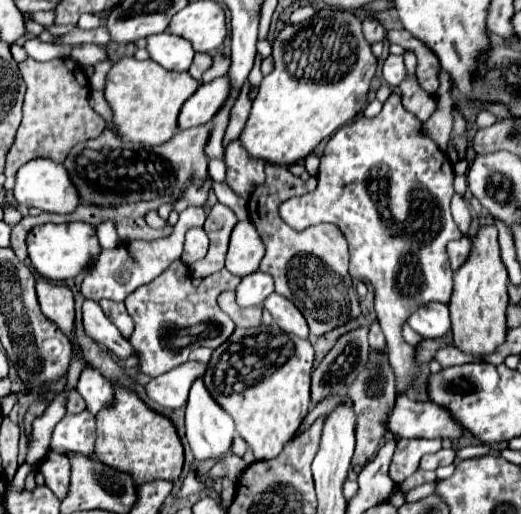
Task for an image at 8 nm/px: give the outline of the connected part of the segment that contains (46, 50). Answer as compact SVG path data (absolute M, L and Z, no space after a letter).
M38 36L28 38L28 40L24 42L24 50L26 50L28 56L34 58L34 60L64 58L64 56L70 56L72 48L74 48L72 44L48 44L48 42L42 42Z

